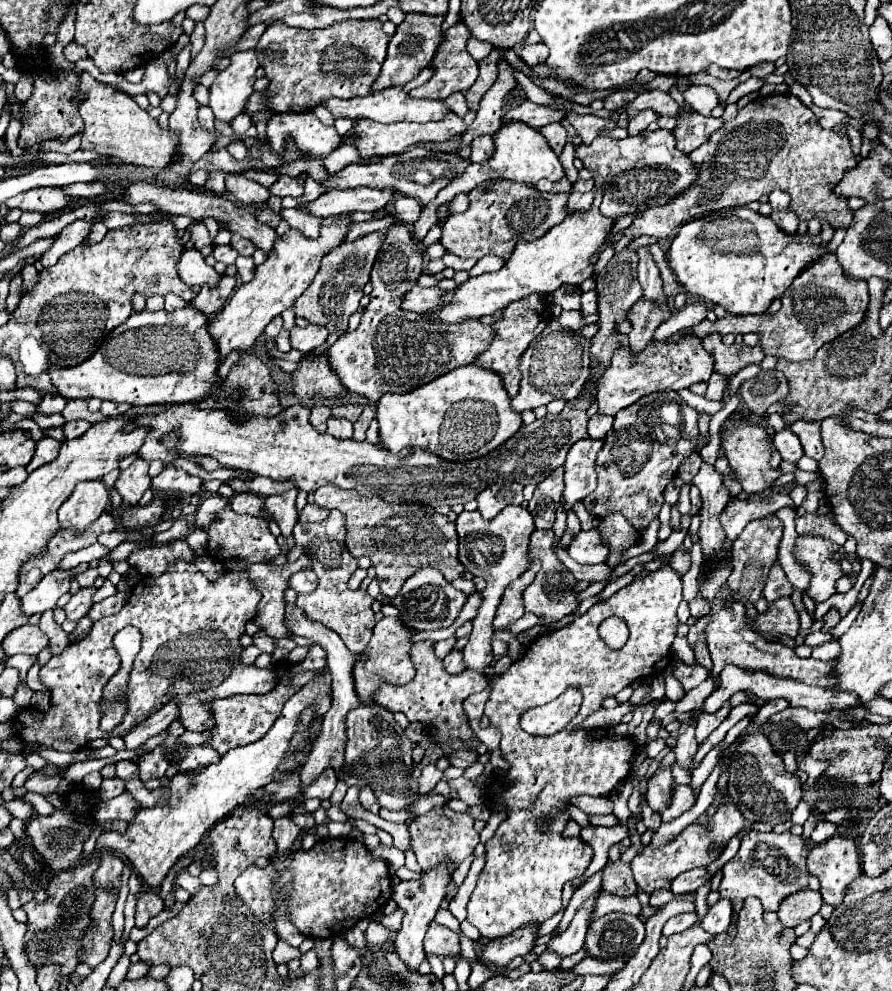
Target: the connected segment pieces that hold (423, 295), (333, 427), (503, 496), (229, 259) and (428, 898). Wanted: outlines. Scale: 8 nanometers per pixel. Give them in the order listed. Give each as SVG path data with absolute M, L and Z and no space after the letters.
M413 286L413 290L409 294L405 294L405 298L403 298L403 306L405 306L405 310L411 310L411 312L431 312L431 310L445 306L443 294L445 294L445 290L439 286L433 286L433 288Z
M329 418L327 422L327 434L331 434L337 440L345 440L345 438L353 438L353 424L347 420L339 420L339 418Z
M513 482L509 486L493 484L493 486L485 488L477 496L477 502L479 502L479 512L483 514L483 518L491 520L509 504L521 506L521 502L523 502L523 486L519 482Z
M217 246L215 250L213 250L213 256L215 256L215 260L217 262L223 262L223 264L235 264L235 258L239 256L231 246Z
M443 860L441 864L437 864L435 868L427 870L421 874L419 880L407 880L407 882L399 882L397 886L393 886L393 900L397 902L399 908L405 910L405 918L403 918L403 928L395 938L395 952L399 954L401 960L409 962L409 966L419 968L419 964L425 960L425 950L423 950L423 938L425 932L429 928L429 924L433 922L441 900L447 894L447 886L451 882L451 874L453 874L453 866L449 860Z

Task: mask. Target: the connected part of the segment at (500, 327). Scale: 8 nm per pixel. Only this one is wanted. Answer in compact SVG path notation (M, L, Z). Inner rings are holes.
M531 294L529 298L523 298L523 300L517 300L517 302L509 304L505 308L505 312L503 312L503 318L493 324L493 328L495 328L495 340L491 342L489 350L485 354L481 354L481 358L477 358L477 366L495 370L503 378L505 390L509 392L511 398L515 398L517 392L519 392L519 382L521 382L519 358L523 356L523 352L527 350L527 346L531 344L531 340L537 334L541 334L541 330L549 322L551 322L551 308L545 304L545 300L541 298L541 294Z

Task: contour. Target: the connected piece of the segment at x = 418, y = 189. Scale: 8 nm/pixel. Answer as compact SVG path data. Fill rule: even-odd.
M381 158L379 162L371 162L371 164L349 164L349 166L345 166L341 172L329 176L329 180L321 182L321 186L325 188L325 192L327 192L327 190L349 190L349 188L359 188L359 186L367 186L367 188L393 186L393 188L397 188L403 196L411 196L411 198L419 200L419 202L425 206L425 204L429 204L429 202L437 196L437 192L439 192L441 188L445 188L445 186L451 182L449 176L439 176L439 178L435 178L434 180L433 176L428 171L423 170L419 170L414 174L413 180L415 182L413 182L411 176L409 176L409 178L403 176L401 172L395 170L395 166L397 166L397 164L395 164L395 158Z

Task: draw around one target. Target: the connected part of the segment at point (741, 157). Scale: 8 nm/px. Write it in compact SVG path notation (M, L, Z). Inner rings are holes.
M789 92L759 96L745 104L739 108L735 120L723 124L705 144L693 150L689 158L699 170L699 180L667 204L651 206L637 214L633 224L623 230L625 236L647 234L667 238L695 216L745 206L775 188L791 196L791 208L801 220L829 220L833 228L847 228L853 220L847 198L833 192L845 172L857 166L851 142L845 132L823 130L813 112Z

